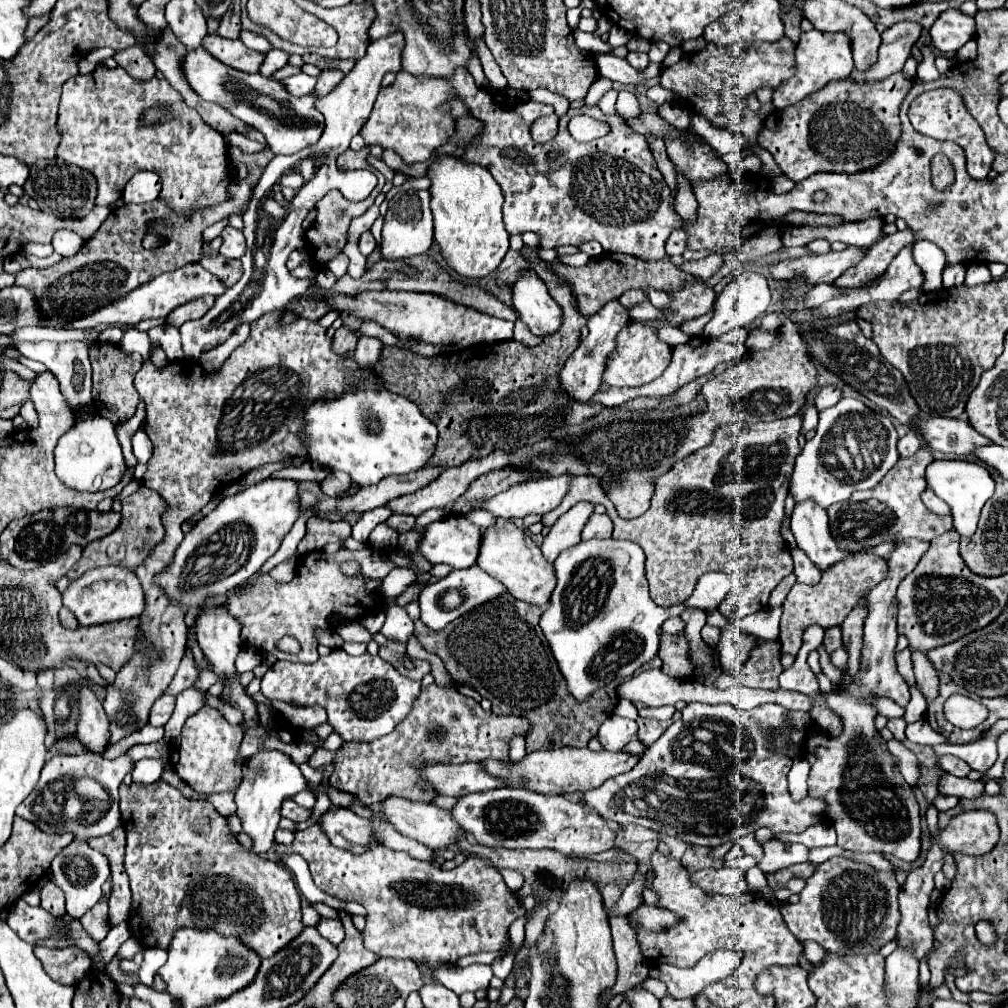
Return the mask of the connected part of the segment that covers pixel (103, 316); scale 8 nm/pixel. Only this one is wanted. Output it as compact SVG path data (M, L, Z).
M187 264L179 270L161 274L159 278L139 286L139 290L133 290L131 294L127 294L127 298L121 298L119 302L113 302L105 308L95 310L93 314L87 314L85 318L81 318L79 322L73 322L73 328L101 328L101 326L109 326L109 324L119 324L119 326L127 326L127 324L137 324L141 320L151 320L151 318L165 318L171 310L175 310L177 306L191 302L195 298L201 296L221 296L227 292L227 286L223 282L219 282L219 278L215 278L211 272L203 270L199 264Z

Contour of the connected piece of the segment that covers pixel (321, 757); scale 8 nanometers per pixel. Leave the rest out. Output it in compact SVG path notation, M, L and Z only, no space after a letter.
M431 684L421 690L409 718L403 720L391 734L379 738L377 742L369 742L367 746L359 746L357 742L344 742L339 750L317 748L311 754L309 762L313 766L333 764L333 772L329 776L331 786L357 794L357 798L367 806L379 804L387 796L431 802L435 792L427 790L427 786L419 786L419 768L435 762L463 764L481 762L483 758L509 760L509 738L513 734L525 736L527 730L529 722L525 718L485 712L479 702L459 694L455 684Z

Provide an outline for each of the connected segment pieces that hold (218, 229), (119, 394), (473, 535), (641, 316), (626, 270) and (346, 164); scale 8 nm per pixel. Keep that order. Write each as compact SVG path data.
M226 217L226 218L223 218L221 221L208 227L207 229L205 229L205 231L202 234L202 239L203 239L203 250L202 251L205 252L205 254L215 256L219 253L218 250L211 249L208 243L212 239L220 236L223 228L225 228L225 226L227 226L228 224L229 224L229 220Z
M95 342L89 350L91 356L91 364L93 364L93 374L95 374L95 394L97 394L97 402L105 404L105 406L97 406L97 412L111 420L111 422L121 422L133 416L137 404L139 404L139 394L135 390L135 374L141 368L141 354L123 354L115 344L103 344L103 342Z
M451 514L435 520L423 530L417 552L431 564L443 562L451 568L469 568L475 564L481 528L463 516Z
M649 301L636 305L629 311L629 316L634 320L649 320L665 317L661 310L653 306Z
M601 254L589 260L589 264L581 266L581 268L569 268L569 266L551 266L555 274L559 274L561 278L565 278L577 296L579 302L579 310L581 314L595 314L603 304L617 300L623 292L631 290L631 288L639 288L639 290L647 290L647 288L655 288L655 290L665 290L665 292L673 292L673 290L681 290L685 284L691 282L703 282L701 278L683 272L681 268L677 268L673 262L645 262L639 258L633 258L629 254Z
M363 146L361 150L351 150L351 148L347 148L347 150L337 158L337 166L339 166L341 170L365 168L365 170L369 170L369 172L373 172L373 174L377 176L379 170L377 170L375 166L371 166L371 164L367 162L367 158L369 158L369 146Z

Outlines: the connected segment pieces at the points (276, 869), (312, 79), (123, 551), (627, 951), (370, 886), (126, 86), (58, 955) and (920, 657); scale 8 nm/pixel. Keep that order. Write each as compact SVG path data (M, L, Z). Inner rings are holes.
M163 780L153 784L121 784L119 796L121 820L127 832L125 870L133 892L129 928L139 944L167 950L175 930L179 928L215 930L225 938L239 938L261 958L269 958L275 950L281 950L287 942L291 942L299 930L303 930L301 894L291 872L277 862L245 850L231 832L227 818L209 802L187 800L177 788Z
M301 72L301 74L295 74L295 76L291 76L291 78L285 78L283 84L287 86L287 90L291 90L291 94L295 94L295 96L305 96L305 94L313 92L317 80L319 80L319 76L307 76L307 74Z
M141 486L135 494L131 494L129 498L125 498L121 502L121 524L117 526L117 530L113 534L107 534L91 544L87 544L83 548L83 556L79 562L73 564L73 568L67 572L67 578L73 582L79 576L83 576L87 570L99 568L99 566L121 566L127 570L135 570L149 554L151 550L163 542L165 538L165 526L163 526L163 516L167 514L169 506L167 502L163 502L163 498L147 488Z
M613 916L609 924L611 924L613 946L617 956L617 982L603 994L601 998L603 1004L607 1004L613 996L633 988L635 984L641 984L647 978L647 960L643 960L637 936L633 928L629 928L627 918Z
M317 824L309 826L307 830L295 832L293 844L277 844L275 856L283 858L287 854L301 854L307 860L313 882L323 892L339 900L355 900L367 908L367 932L363 932L365 946L383 958L411 958L431 968L455 964L461 956L499 950L509 940L509 924L515 918L525 916L521 900L517 900L517 896L507 888L501 874L477 856L469 856L461 866L453 870L441 870L437 866L427 866L425 862L419 862L409 854L389 850L383 844L375 844L363 854L353 854L349 850L333 846Z
M99 64L91 74L73 76L63 84L59 126L63 128L65 134L57 148L57 158L61 158L67 164L75 164L79 168L89 170L97 178L97 186L99 186L97 206L109 206L117 202L123 194L127 180L131 180L131 176L141 170L153 170L161 176L163 182L161 198L165 198L177 214L189 214L191 210L211 206L229 198L227 184L233 180L233 176L229 174L223 134L207 126L201 120L201 116L183 102L181 94L175 92L165 78L155 76L151 80L135 80L121 66L107 68ZM155 104L169 104L175 118L153 128L139 126L139 114L147 106L155 106Z
M35 946L35 956L43 962L43 968L59 984L77 984L89 974L91 958L85 950L67 948L55 950L45 946Z
M923 652L913 654L913 668L915 668L915 678L917 678L917 688L925 696L927 704L931 704L939 696L939 676L937 670L931 666L927 656Z

